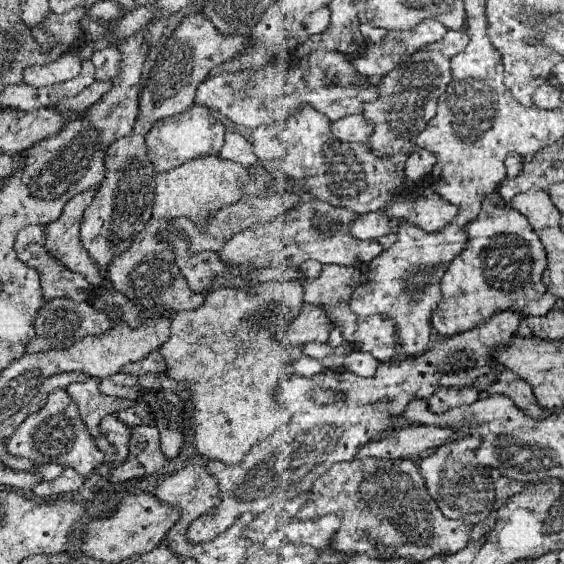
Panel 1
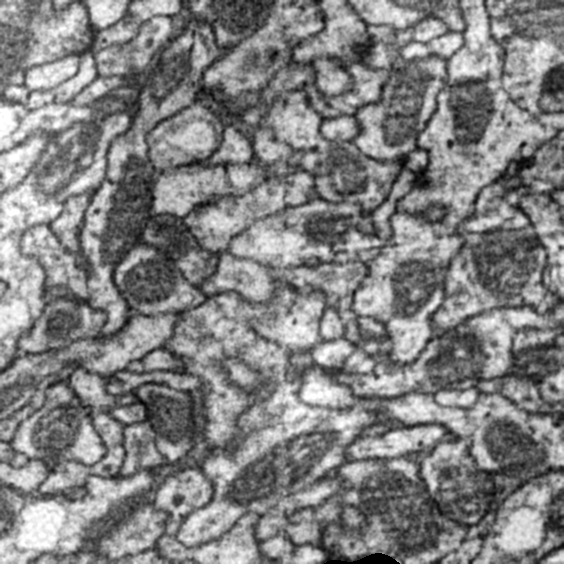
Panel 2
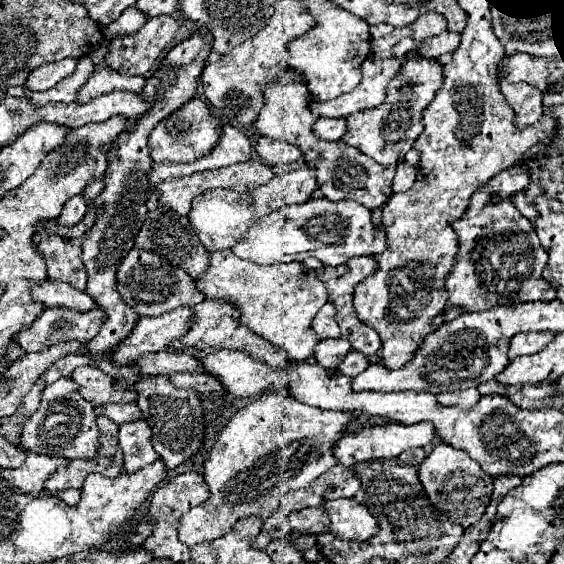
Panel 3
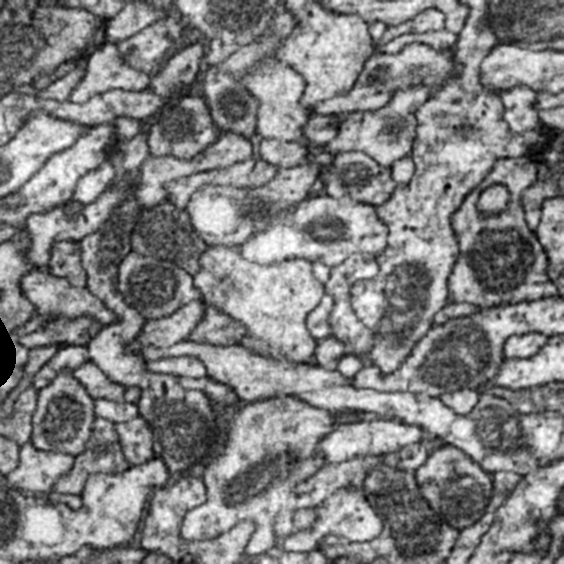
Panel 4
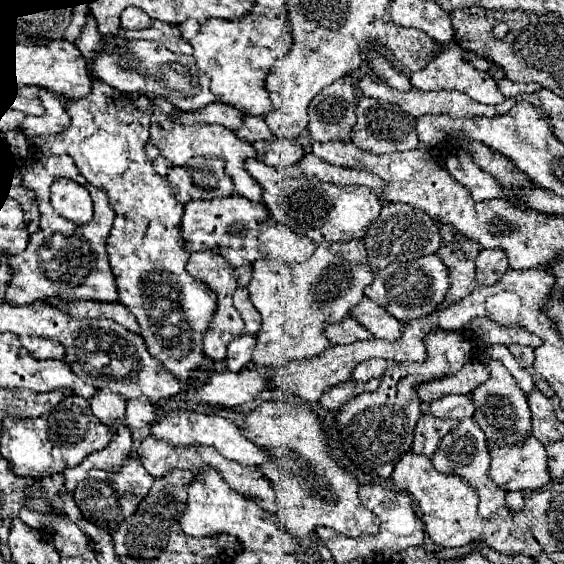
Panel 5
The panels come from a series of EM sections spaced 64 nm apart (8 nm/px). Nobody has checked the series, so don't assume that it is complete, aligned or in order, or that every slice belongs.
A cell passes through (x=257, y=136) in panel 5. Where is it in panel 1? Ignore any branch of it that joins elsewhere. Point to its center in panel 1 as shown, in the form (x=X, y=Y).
(x=349, y=129)

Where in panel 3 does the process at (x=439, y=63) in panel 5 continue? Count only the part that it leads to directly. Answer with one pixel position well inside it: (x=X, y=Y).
(x=103, y=82)

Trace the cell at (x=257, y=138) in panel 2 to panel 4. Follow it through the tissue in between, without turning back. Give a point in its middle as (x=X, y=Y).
(x=282, y=154)

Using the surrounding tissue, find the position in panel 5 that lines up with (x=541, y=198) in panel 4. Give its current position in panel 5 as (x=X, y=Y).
(x=22, y=198)

